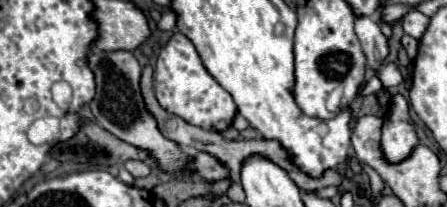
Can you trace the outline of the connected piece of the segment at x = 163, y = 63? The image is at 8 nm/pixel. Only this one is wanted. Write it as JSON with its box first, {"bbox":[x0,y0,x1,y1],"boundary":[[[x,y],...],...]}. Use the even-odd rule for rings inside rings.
{"bbox":[156,33,236,131],"boundary":[[[174,33],[168,43],[162,47],[156,63],[156,99],[158,103],[172,115],[182,117],[186,123],[208,129],[208,131],[226,131],[232,125],[236,115],[236,105],[226,89],[218,85],[218,81],[206,71],[200,61],[200,55],[192,41],[182,35]]]}

